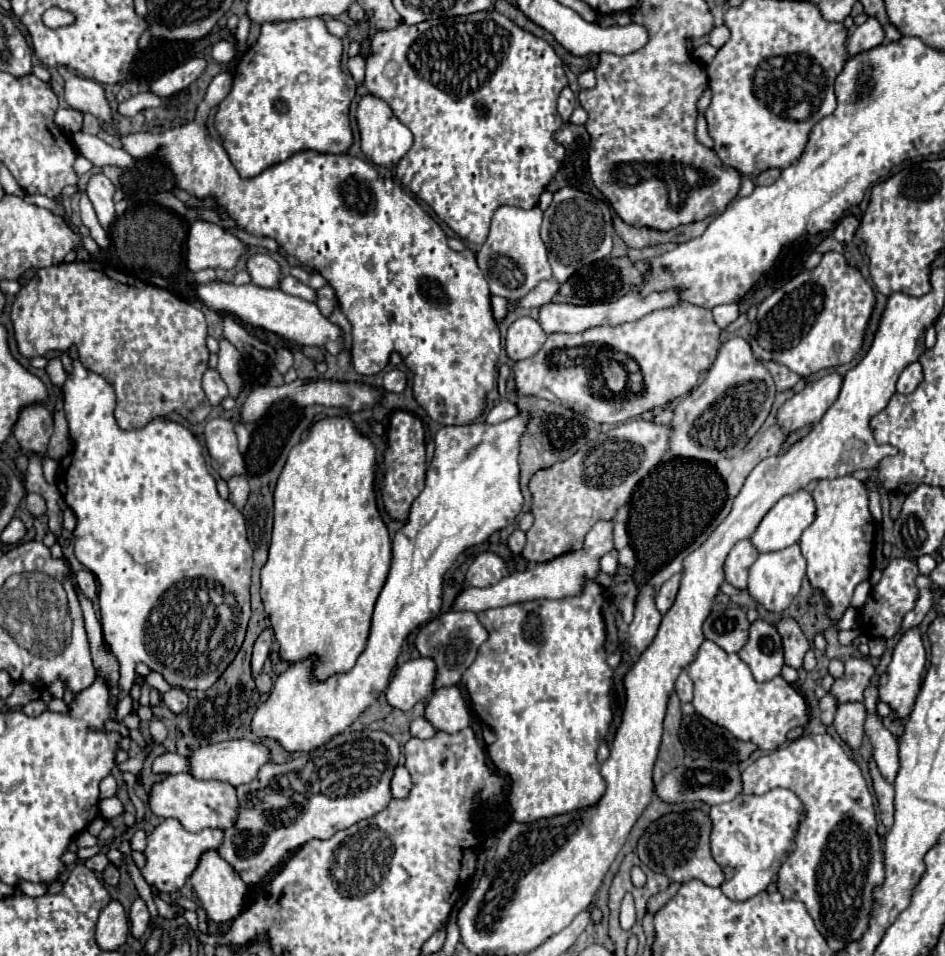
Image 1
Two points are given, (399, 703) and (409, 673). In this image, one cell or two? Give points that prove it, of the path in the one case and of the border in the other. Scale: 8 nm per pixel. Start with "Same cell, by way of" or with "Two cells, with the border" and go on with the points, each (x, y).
Same cell, by way of (402, 688)

